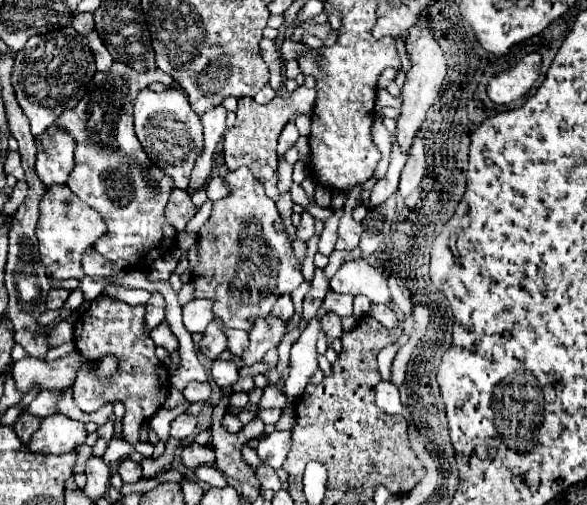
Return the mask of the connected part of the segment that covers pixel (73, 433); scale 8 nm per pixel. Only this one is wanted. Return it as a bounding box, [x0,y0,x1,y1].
[26,413,88,455]

